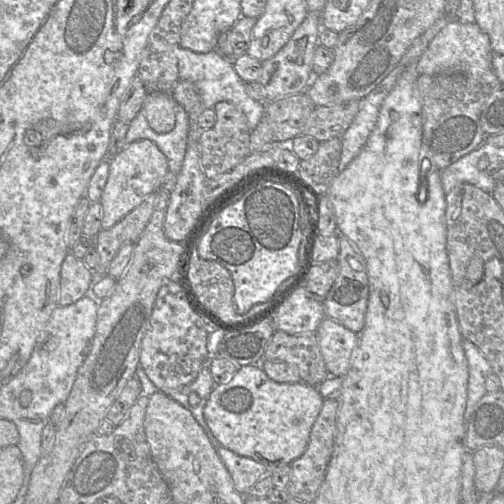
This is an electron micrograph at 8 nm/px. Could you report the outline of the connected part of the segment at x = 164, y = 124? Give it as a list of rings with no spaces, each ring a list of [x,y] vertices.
[[[148,92],[143,104],[144,115],[150,127],[158,133],[168,133],[175,127],[175,105],[170,93]]]

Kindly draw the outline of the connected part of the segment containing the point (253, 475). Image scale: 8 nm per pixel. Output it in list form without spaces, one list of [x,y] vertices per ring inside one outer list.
[[[204,427],[202,429],[227,467],[237,492],[249,495],[250,489],[269,472],[269,468],[252,458],[229,451],[215,437],[210,437]]]

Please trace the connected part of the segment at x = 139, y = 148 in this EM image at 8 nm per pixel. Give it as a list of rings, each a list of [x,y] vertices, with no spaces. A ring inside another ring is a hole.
[[[148,139],[134,141],[112,153],[109,157],[108,179],[100,201],[103,207],[102,228],[111,228],[139,206],[146,196],[156,193],[168,170],[167,158]]]

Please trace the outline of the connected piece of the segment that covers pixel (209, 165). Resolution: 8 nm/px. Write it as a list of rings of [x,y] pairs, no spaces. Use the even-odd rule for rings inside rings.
[[[226,101],[218,102],[213,107],[216,121],[212,128],[201,131],[199,135],[200,162],[206,177],[214,179],[230,171],[240,164],[249,154],[251,130],[243,112],[234,104]]]

